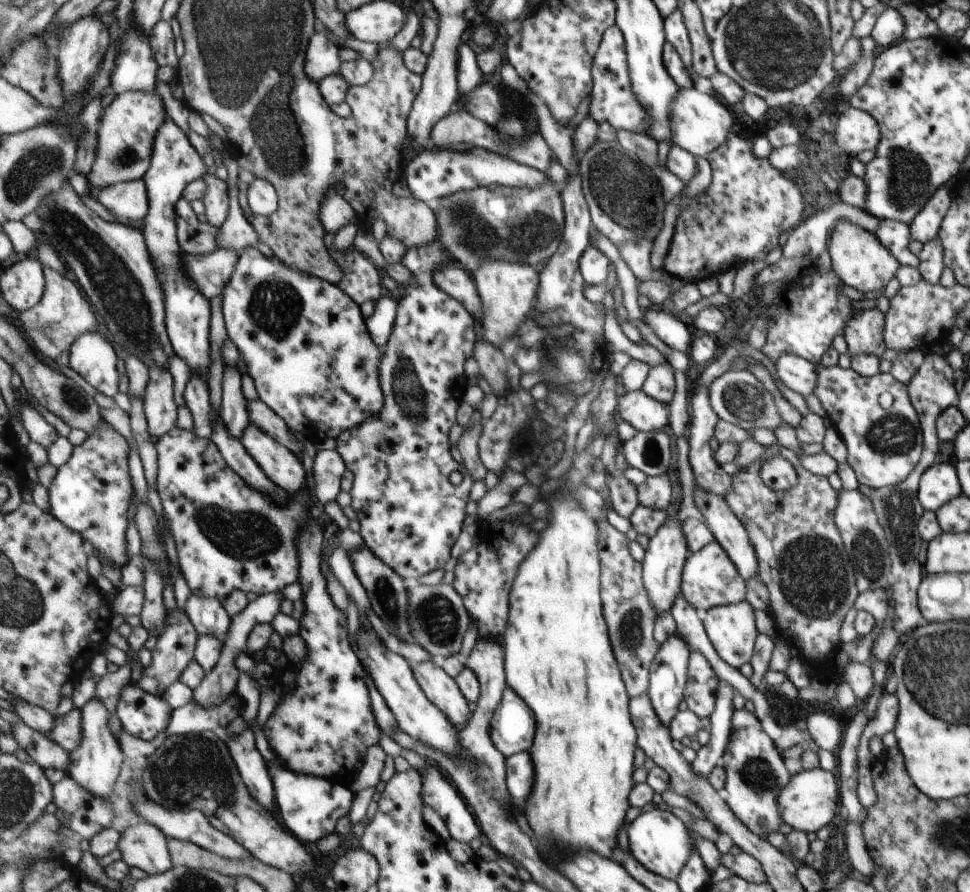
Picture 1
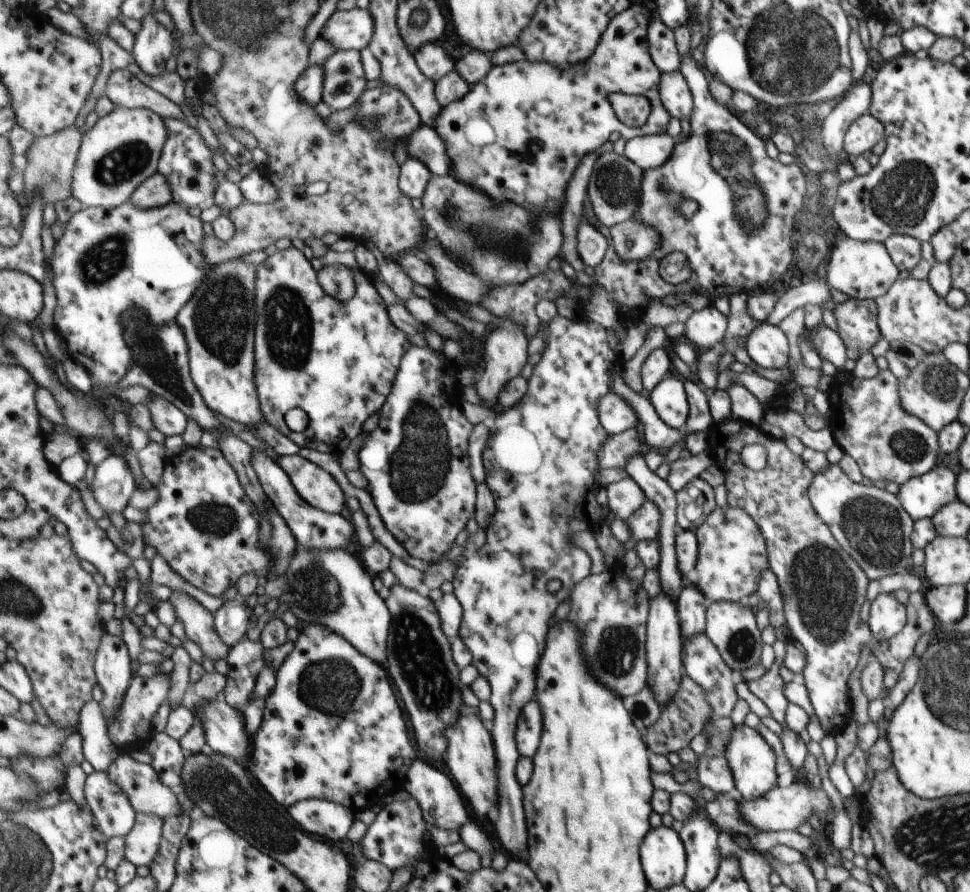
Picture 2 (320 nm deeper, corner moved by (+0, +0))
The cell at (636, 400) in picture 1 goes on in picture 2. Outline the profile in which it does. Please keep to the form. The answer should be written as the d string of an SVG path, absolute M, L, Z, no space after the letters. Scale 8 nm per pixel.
M611 391L598 398L598 421L608 435L616 435L633 427L634 410L619 395Z

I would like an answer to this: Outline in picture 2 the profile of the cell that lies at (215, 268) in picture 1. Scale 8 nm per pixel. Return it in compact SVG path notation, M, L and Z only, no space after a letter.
M127 201L118 207L85 207L81 212L78 212L69 220L66 225L66 231L63 236L56 241L54 253L50 264L53 272L53 282L56 288L58 303L54 314L55 329L60 334L64 341L64 346L67 346L69 357L81 363L92 376L94 384L98 385L118 385L126 376L127 373L134 368L133 350L128 342L124 322L122 321L123 314L126 311L138 307L149 315L149 318L158 327L169 325L177 320L177 316L185 308L186 304L198 292L200 286L206 282L207 273L215 266L207 262L205 255L201 252L203 246L203 221L201 217L191 216L187 207L184 207L178 202L171 201L165 206L158 206L150 209L142 209L135 206L135 203Z

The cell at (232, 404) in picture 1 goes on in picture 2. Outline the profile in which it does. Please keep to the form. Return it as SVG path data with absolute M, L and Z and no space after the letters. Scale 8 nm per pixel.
M256 449L254 467L267 496L272 500L278 513L287 521L299 544L312 549L342 549L351 544L355 536L355 526L351 523L348 514L330 513L309 504L297 492L288 472L276 460Z

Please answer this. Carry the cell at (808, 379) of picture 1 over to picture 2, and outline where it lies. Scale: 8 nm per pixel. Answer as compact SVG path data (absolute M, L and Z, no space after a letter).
M761 321L746 338L745 350L749 358L761 368L787 366L789 342L778 325Z

